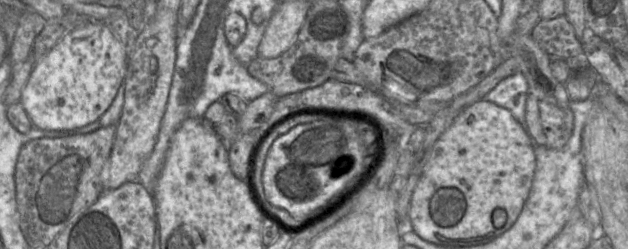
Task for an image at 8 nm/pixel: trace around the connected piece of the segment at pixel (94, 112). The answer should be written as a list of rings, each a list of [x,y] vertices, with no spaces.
[[[89,22],[66,33],[60,42],[34,64],[20,103],[34,127],[41,130],[73,130],[99,118],[112,104],[127,69],[127,53],[103,22]]]

